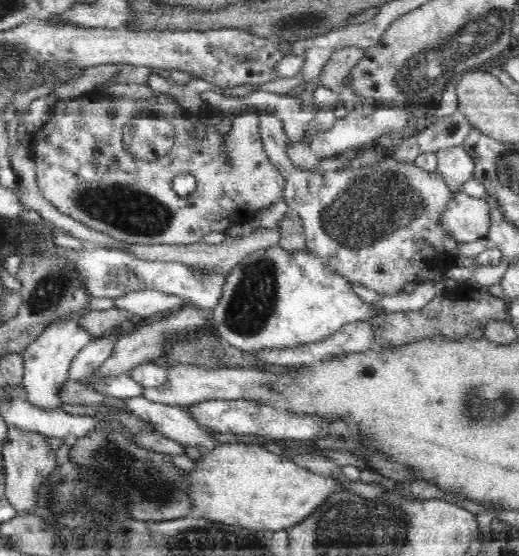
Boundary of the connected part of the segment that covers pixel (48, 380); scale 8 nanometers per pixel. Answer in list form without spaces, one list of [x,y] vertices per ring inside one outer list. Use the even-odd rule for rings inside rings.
[[[57,318],[49,322],[41,336],[35,338],[27,348],[21,350],[24,358],[23,388],[26,390],[25,399],[41,410],[58,410],[64,402],[59,397],[61,386],[70,380],[69,368],[71,362],[81,352],[85,345],[93,340],[86,330],[78,325],[74,318]]]

